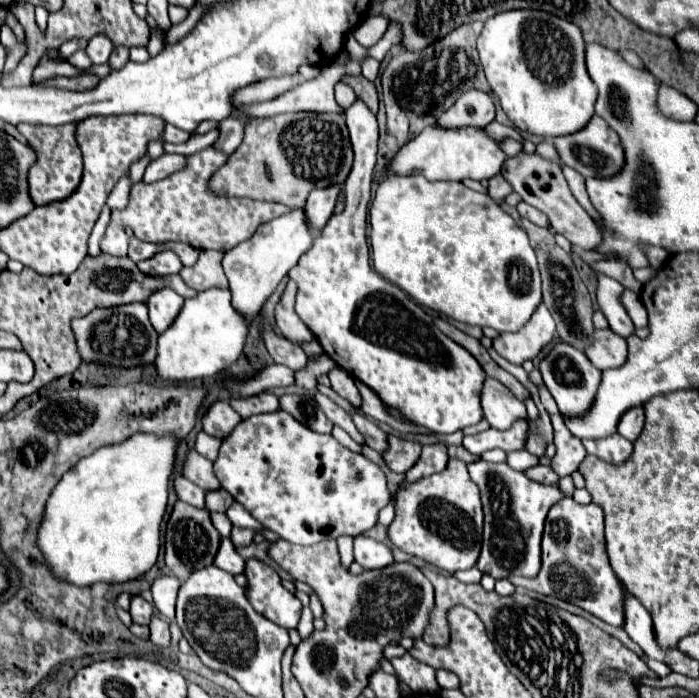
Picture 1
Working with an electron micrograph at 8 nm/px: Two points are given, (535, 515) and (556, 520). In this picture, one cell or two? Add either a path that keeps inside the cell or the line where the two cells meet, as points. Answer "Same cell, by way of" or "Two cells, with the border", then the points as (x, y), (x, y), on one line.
Two cells, with the border (508, 578), (516, 575), (533, 579), (541, 571), (544, 523), (553, 504), (561, 500), (562, 495), (564, 495)

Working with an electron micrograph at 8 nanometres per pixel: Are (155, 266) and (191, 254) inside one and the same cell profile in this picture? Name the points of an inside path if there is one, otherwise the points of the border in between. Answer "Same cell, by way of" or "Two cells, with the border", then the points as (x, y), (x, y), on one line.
Two cells, with the border (160, 251), (172, 250), (173, 252), (176, 252), (179, 255), (179, 258), (181, 258), (181, 262), (183, 262), (184, 267)

